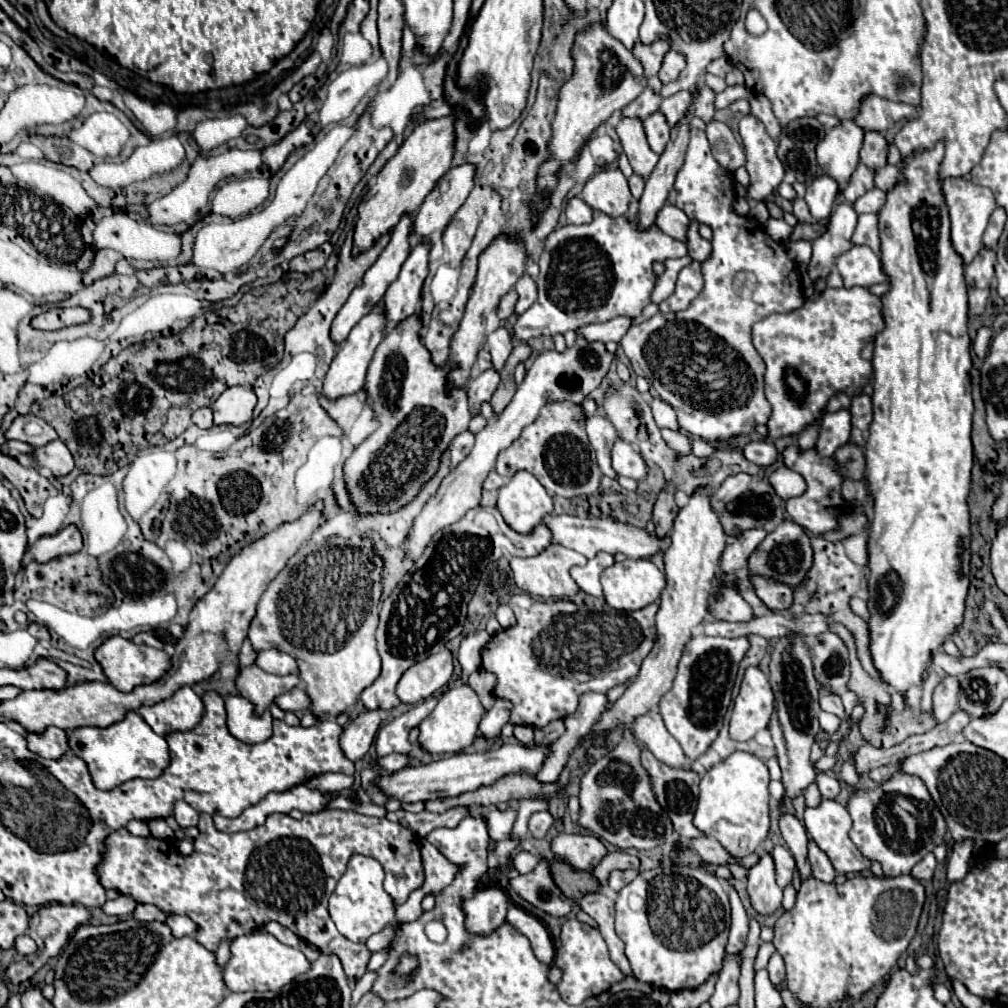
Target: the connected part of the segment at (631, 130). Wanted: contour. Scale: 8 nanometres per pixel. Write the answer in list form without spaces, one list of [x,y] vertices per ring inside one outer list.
[[[623,117],[616,128],[616,132],[621,139],[623,149],[625,149],[625,155],[629,157],[633,171],[637,175],[641,175],[643,179],[647,179],[649,173],[655,169],[659,155],[653,153],[649,143],[647,143],[643,121],[639,117]]]

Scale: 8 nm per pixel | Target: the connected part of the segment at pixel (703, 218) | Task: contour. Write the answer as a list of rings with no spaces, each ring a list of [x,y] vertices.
[[[693,127],[685,163],[677,173],[675,185],[667,201],[683,209],[689,219],[705,223],[713,229],[713,241],[711,241],[713,251],[709,259],[701,263],[705,287],[697,295],[697,299],[693,299],[689,309],[677,313],[655,313],[647,321],[633,325],[623,337],[625,355],[629,357],[631,365],[639,369],[641,377],[649,381],[651,389],[663,401],[667,401],[675,411],[695,417],[695,421],[679,421],[679,427],[695,437],[703,437],[705,441],[729,439],[753,431],[757,423],[767,423],[771,407],[769,401],[765,399],[765,363],[763,359],[759,359],[759,353],[753,347],[751,329],[757,321],[761,321],[771,313],[787,313],[799,309],[805,303],[795,261],[787,255],[781,243],[765,235],[765,229],[757,221],[751,221],[749,217],[735,213],[733,209],[735,199],[737,193],[731,171],[721,167],[711,155],[705,131]]]

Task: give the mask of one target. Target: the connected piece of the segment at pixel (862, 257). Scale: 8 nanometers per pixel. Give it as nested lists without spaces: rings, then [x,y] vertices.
[[[865,245],[851,247],[837,259],[837,269],[843,277],[845,287],[871,287],[885,283],[887,275],[881,271],[879,257]]]

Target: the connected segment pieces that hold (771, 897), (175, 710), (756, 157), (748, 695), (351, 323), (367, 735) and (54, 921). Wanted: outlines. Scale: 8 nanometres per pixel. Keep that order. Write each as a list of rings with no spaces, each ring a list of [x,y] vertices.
[[[761,853],[759,861],[749,869],[747,891],[757,913],[771,915],[781,907],[783,889],[775,883],[775,865],[769,853]]]
[[[191,687],[177,689],[169,699],[139,707],[137,713],[145,719],[145,723],[159,735],[171,733],[171,731],[187,731],[193,729],[203,715],[203,703],[201,697]]]
[[[747,115],[739,121],[739,134],[747,155],[745,167],[751,175],[745,197],[751,201],[763,201],[779,187],[785,173],[775,153],[777,143],[767,135],[761,121],[757,121],[753,115]]]
[[[759,667],[745,671],[741,691],[733,705],[731,715],[731,739],[749,741],[757,731],[765,729],[773,713],[773,693],[765,673]]]
[[[403,217],[403,219],[397,223],[397,227],[393,229],[391,241],[389,241],[389,245],[385,247],[385,251],[383,251],[383,253],[379,255],[379,259],[371,265],[369,273],[365,273],[365,277],[363,277],[363,283],[357,285],[357,289],[353,289],[353,293],[351,293],[349,299],[347,299],[347,303],[345,303],[345,305],[341,307],[341,311],[337,313],[337,317],[335,317],[333,325],[331,325],[331,341],[333,341],[335,345],[341,345],[341,343],[349,337],[351,329],[359,323],[359,319],[365,317],[367,313],[371,313],[371,311],[375,309],[375,305],[377,305],[377,303],[381,301],[381,297],[385,295],[387,287],[397,279],[397,275],[399,275],[399,271],[401,271],[401,265],[403,265],[403,261],[405,261],[407,255],[409,255],[409,237],[411,237],[411,217]]]
[[[385,709],[363,711],[349,723],[347,729],[343,729],[341,749],[351,761],[361,759],[369,751],[377,729],[387,719],[387,715],[389,715],[389,711],[385,711]]]
[[[55,903],[55,905],[41,907],[37,913],[33,913],[29,917],[29,929],[27,929],[27,933],[37,943],[37,951],[31,957],[25,957],[23,963],[11,963],[9,965],[9,983],[11,985],[21,985],[21,983],[29,981],[35,975],[37,969],[41,969],[49,959],[53,959],[53,957],[59,955],[59,951],[67,943],[71,931],[77,929],[79,925],[87,923],[89,919],[91,919],[91,915],[89,915],[89,911],[83,905],[61,905],[61,903]]]

